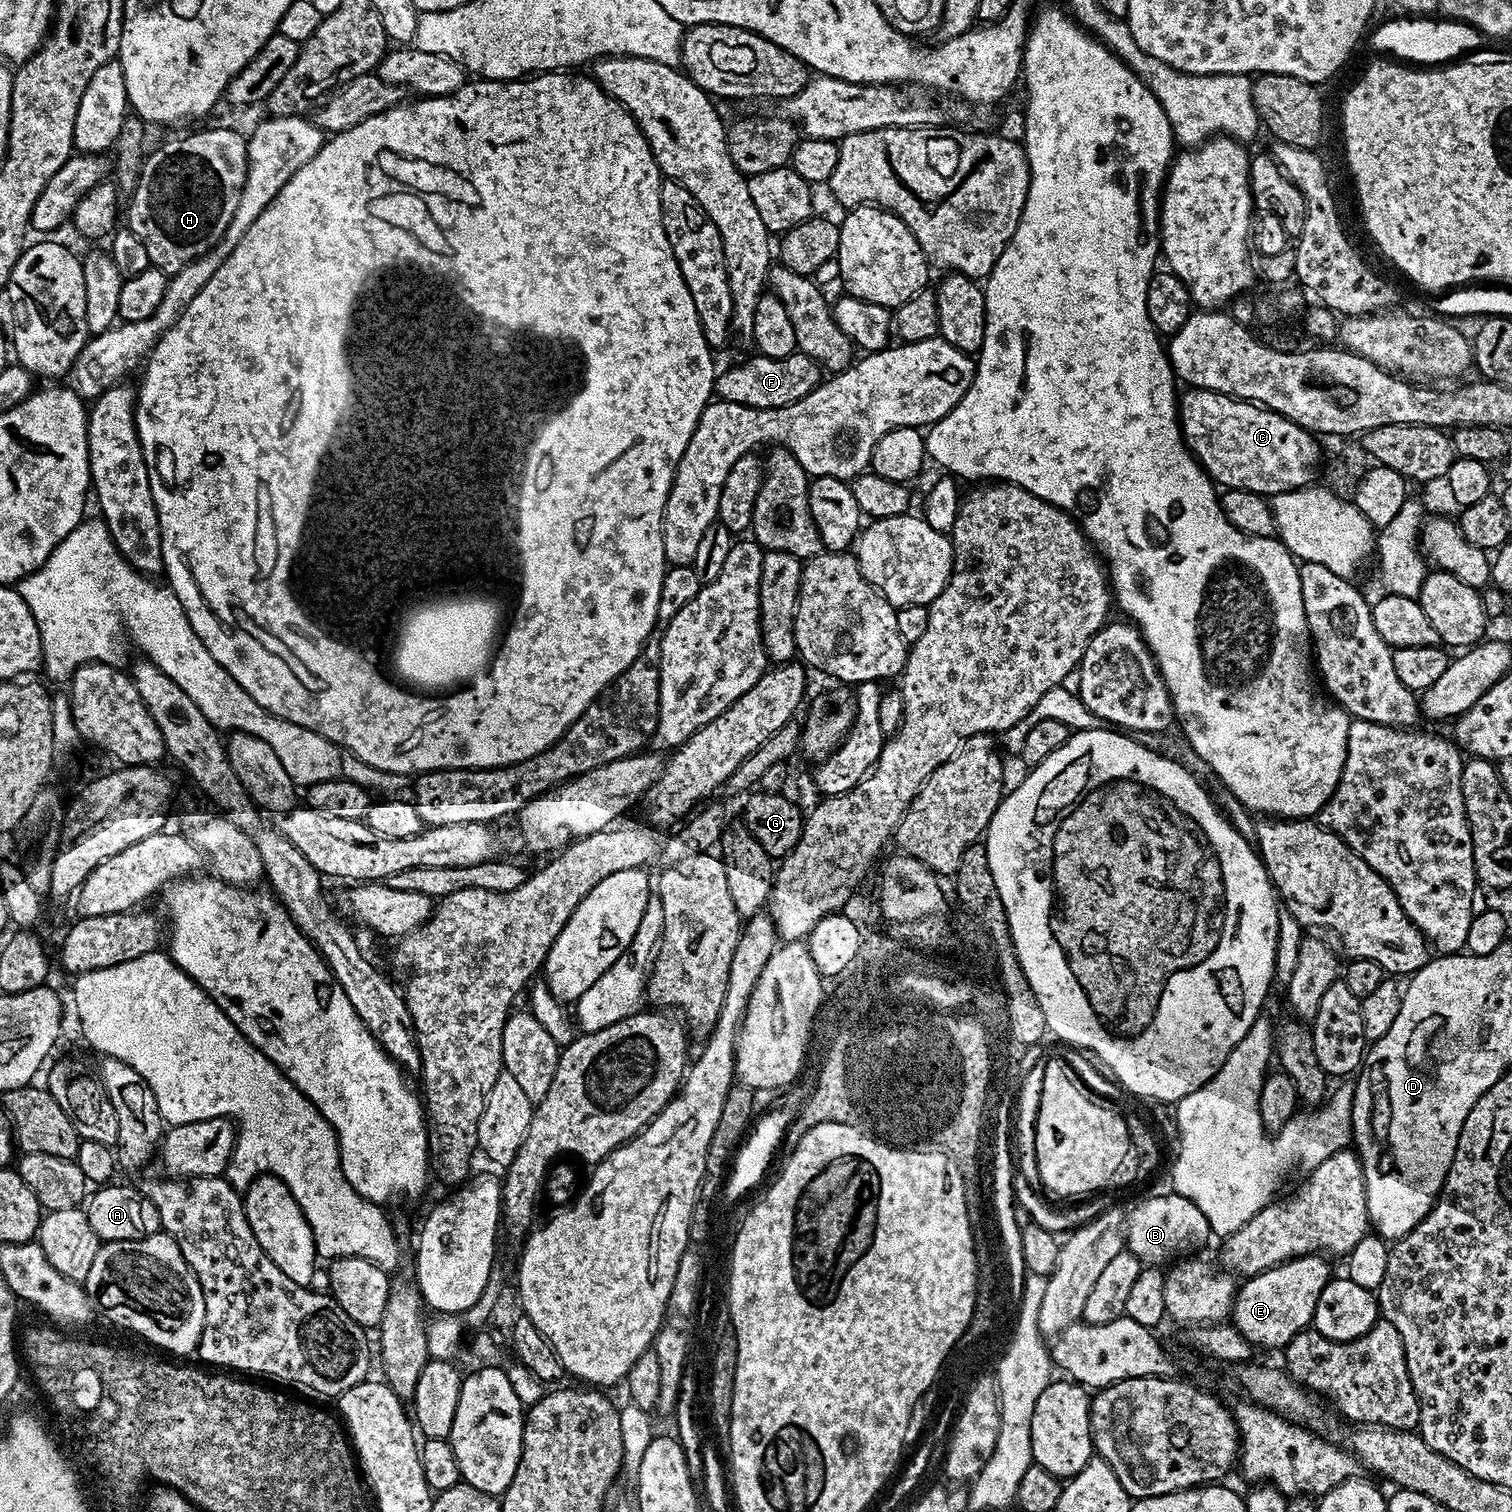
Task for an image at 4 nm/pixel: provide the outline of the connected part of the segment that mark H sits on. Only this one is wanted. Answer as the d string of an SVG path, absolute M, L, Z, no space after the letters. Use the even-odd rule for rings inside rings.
M204 128L201 132L168 140L161 148L152 148L145 155L137 189L126 204L126 227L134 230L142 246L146 246L153 268L160 268L165 274L180 272L182 266L206 254L206 250L226 234L226 226L230 226L230 218L234 218L238 207L238 198L242 198L247 169L248 137L232 128Z

